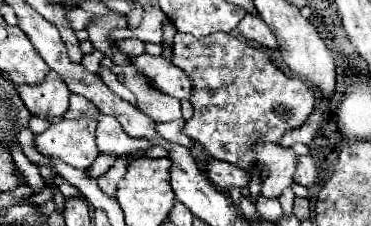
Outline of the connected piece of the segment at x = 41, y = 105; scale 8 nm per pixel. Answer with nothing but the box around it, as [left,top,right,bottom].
[17,70,71,118]

